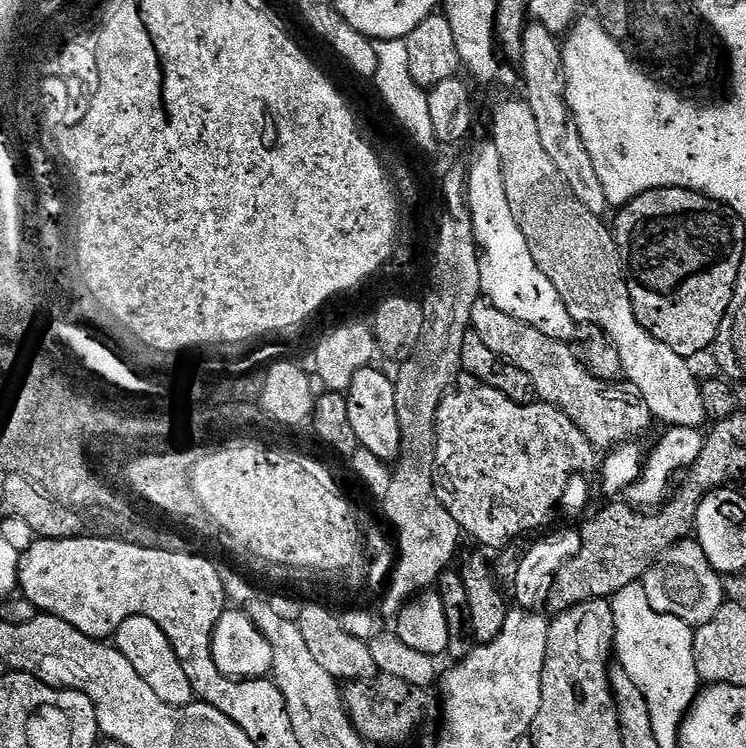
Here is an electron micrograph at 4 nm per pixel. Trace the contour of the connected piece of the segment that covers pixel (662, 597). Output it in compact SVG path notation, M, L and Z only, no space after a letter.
M689 538L680 540L656 560L643 578L642 591L658 613L670 614L697 628L710 622L726 602L723 582L723 577L710 564L697 540Z

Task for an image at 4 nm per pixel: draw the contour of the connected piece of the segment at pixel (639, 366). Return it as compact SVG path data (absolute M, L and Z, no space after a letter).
M517 98L501 102L500 109L496 112L496 122L492 126L490 140L498 146L498 154L502 158L506 198L510 201L514 222L518 222L518 230L522 230L530 246L530 254L534 254L534 262L538 262L538 270L542 270L542 274L550 278L550 282L554 282L554 290L562 294L562 302L566 302L577 325L596 324L609 336L618 352L622 354L622 366L624 376L630 382L628 384L639 391L642 398L649 403L649 408L657 421L661 420L664 426L674 428L703 429L709 417L705 407L702 406L701 381L696 380L691 366L688 365L691 363L685 357L674 354L670 346L658 342L658 338L654 338L638 322L632 309L624 261L620 258L613 229L609 225L607 228L601 217L590 214L590 210L586 210L586 206L582 206L582 202L574 198L574 190L570 190L566 178L562 178L562 170L554 166L553 159L550 158L550 154L546 154L542 146L542 137L538 135L538 125L527 100Z

